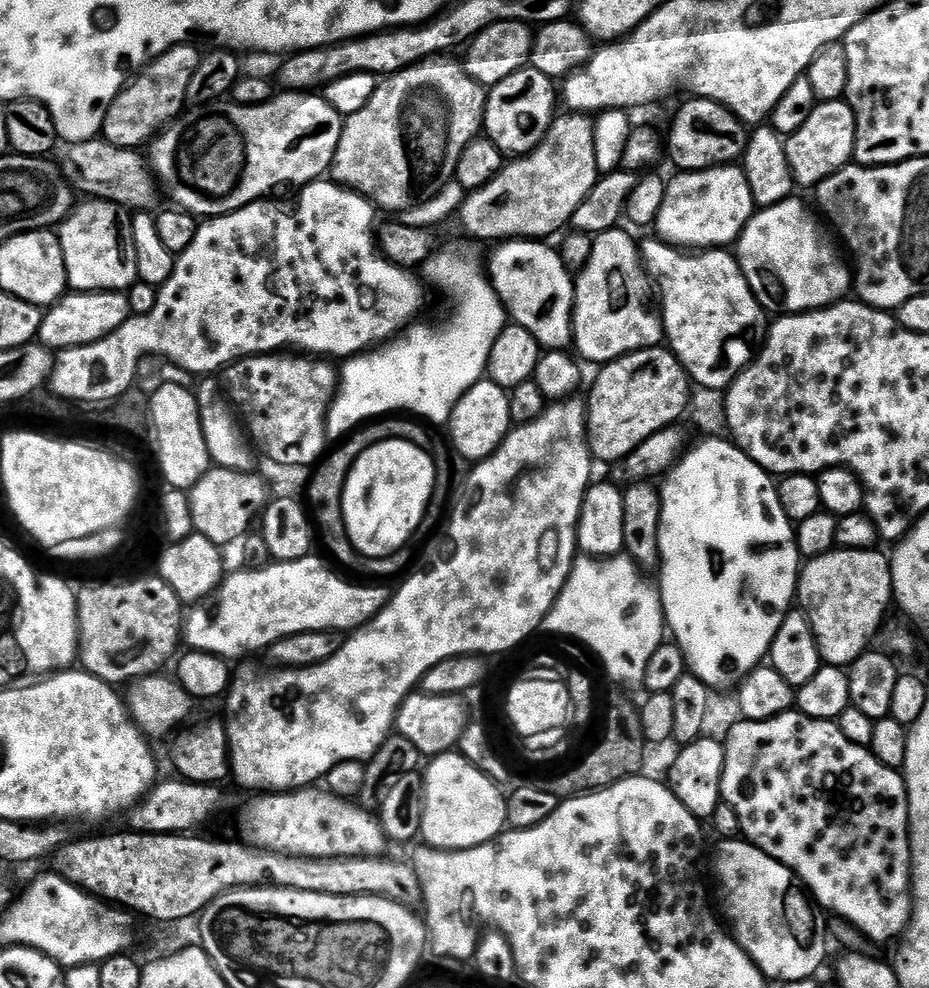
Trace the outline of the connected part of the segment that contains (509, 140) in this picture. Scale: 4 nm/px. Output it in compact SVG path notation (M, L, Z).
M531 66L518 69L510 78L491 85L484 111L483 131L495 141L505 157L527 156L546 138L552 121L558 115L558 88L553 77Z

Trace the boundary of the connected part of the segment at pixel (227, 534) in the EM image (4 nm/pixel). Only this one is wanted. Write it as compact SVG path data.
M219 466L209 467L206 475L190 489L192 526L199 535L218 546L232 544L249 531L252 519L259 517L269 503L268 488L252 472L235 472Z

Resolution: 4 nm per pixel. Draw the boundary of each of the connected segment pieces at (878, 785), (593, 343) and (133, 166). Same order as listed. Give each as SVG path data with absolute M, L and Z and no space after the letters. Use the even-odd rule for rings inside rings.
M799 710L791 712L783 712L780 716L775 716L769 720L746 720L737 719L737 724L728 732L728 740L723 741L724 753L726 754L726 762L724 763L724 773L722 774L722 790L720 795L723 803L734 808L734 813L738 816L738 822L741 823L741 833L743 839L748 843L758 846L758 850L762 850L766 854L770 854L770 858L774 858L778 862L782 862L782 866L786 866L796 876L797 881L810 893L811 899L816 901L819 896L912 896L912 851L910 850L910 838L908 837L908 787L904 785L903 775L895 768L888 768L869 750L858 746L854 742L850 742L846 738L846 734L842 734L839 723L831 720L815 720L809 716L804 716Z
M617 226L606 230L605 232L595 233L592 241L592 253L590 254L590 262L586 262L586 266L575 277L574 283L576 286L576 307L572 309L572 334L574 337L574 348L577 353L585 361L593 360L596 366L603 366L608 363L609 360L617 360L620 356L625 356L631 352L637 352L638 350L646 350L647 348L658 348L665 343L666 337L664 335L664 321L661 313L652 309L652 296L654 300L654 284L650 279L647 268L644 267L644 261L640 255L640 249L637 241L632 241L632 236L628 232L623 232L623 227Z
M103 138L86 142L65 143L63 148L68 152L68 168L65 180L77 193L97 200L112 200L129 210L148 210L156 200L157 181L154 173L139 155L139 151L131 148L119 148Z

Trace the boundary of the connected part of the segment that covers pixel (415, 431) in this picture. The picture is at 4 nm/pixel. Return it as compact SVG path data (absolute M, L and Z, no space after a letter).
M377 418L371 422L365 423L354 432L349 432L343 440L335 445L336 448L327 453L311 469L312 481L308 484L308 500L307 507L310 509L311 515L314 517L315 527L318 529L318 536L324 539L324 544L328 547L328 552L340 564L345 564L352 572L361 572L363 579L368 582L388 582L384 580L401 579L400 571L407 566L412 560L411 547L405 546L399 552L395 552L392 556L383 556L382 558L370 558L363 556L350 542L348 531L346 530L346 522L344 521L344 511L342 510L342 498L346 490L346 478L350 478L350 470L354 466L354 462L358 462L358 458L362 458L362 454L366 454L366 450L370 450L370 446L374 446L378 442L386 442L387 440L408 440L411 444L419 444L421 446L431 445L432 436L423 428L423 423L417 422L412 418Z

